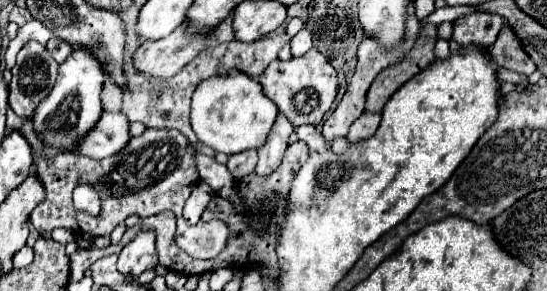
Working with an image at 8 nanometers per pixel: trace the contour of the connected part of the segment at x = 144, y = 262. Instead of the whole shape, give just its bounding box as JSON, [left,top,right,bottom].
[117,231,157,275]

